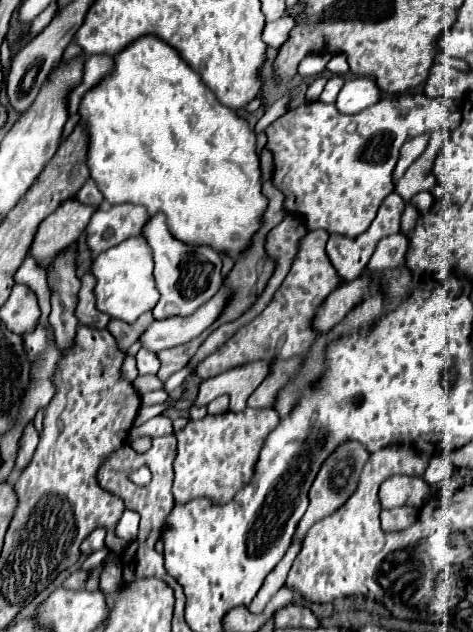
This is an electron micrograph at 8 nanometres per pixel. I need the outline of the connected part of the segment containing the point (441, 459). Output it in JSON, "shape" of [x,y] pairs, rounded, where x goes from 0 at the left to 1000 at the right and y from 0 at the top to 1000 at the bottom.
{"shape":[[[924,722],[924,725],[911,725],[907,741],[903,741],[899,750],[894,750],[894,759],[907,763],[907,769],[915,769],[915,766],[924,766],[928,759],[953,756],[958,747],[962,747],[958,734],[953,734],[941,722]]]}

